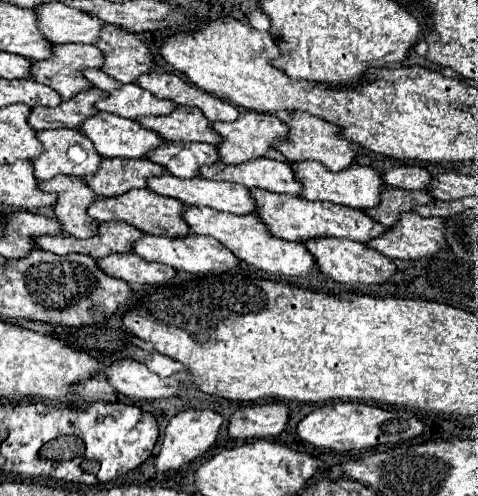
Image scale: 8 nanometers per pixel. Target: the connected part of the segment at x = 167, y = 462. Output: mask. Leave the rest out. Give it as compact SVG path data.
M184 410L176 414L166 428L166 436L164 436L160 454L156 458L156 470L158 472L178 470L180 466L192 462L194 458L200 458L216 442L222 422L224 418L214 410Z

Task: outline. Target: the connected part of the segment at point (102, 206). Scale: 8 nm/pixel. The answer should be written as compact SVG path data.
M144 188L144 190L130 190L130 192L114 196L114 198L98 198L88 206L86 212L90 218L94 218L98 222L122 220L122 222L128 222L146 234L160 234L160 236L174 238L174 236L186 236L188 234L186 222L182 220L184 208L186 208L186 204L182 204L180 200L158 196L158 194Z

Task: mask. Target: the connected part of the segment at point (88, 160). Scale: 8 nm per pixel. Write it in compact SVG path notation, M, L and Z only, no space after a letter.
M40 130L36 132L36 138L42 142L42 152L40 156L36 156L32 160L34 166L34 176L36 180L50 180L58 174L70 174L70 176L88 176L94 174L98 164L100 164L100 156L98 152L94 152L94 144L90 144L90 140L86 140L78 130Z

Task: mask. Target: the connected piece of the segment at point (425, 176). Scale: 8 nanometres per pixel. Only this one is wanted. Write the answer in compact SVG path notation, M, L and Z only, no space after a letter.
M392 166L382 172L382 180L388 186L398 186L404 190L424 190L430 184L432 174L420 166Z

